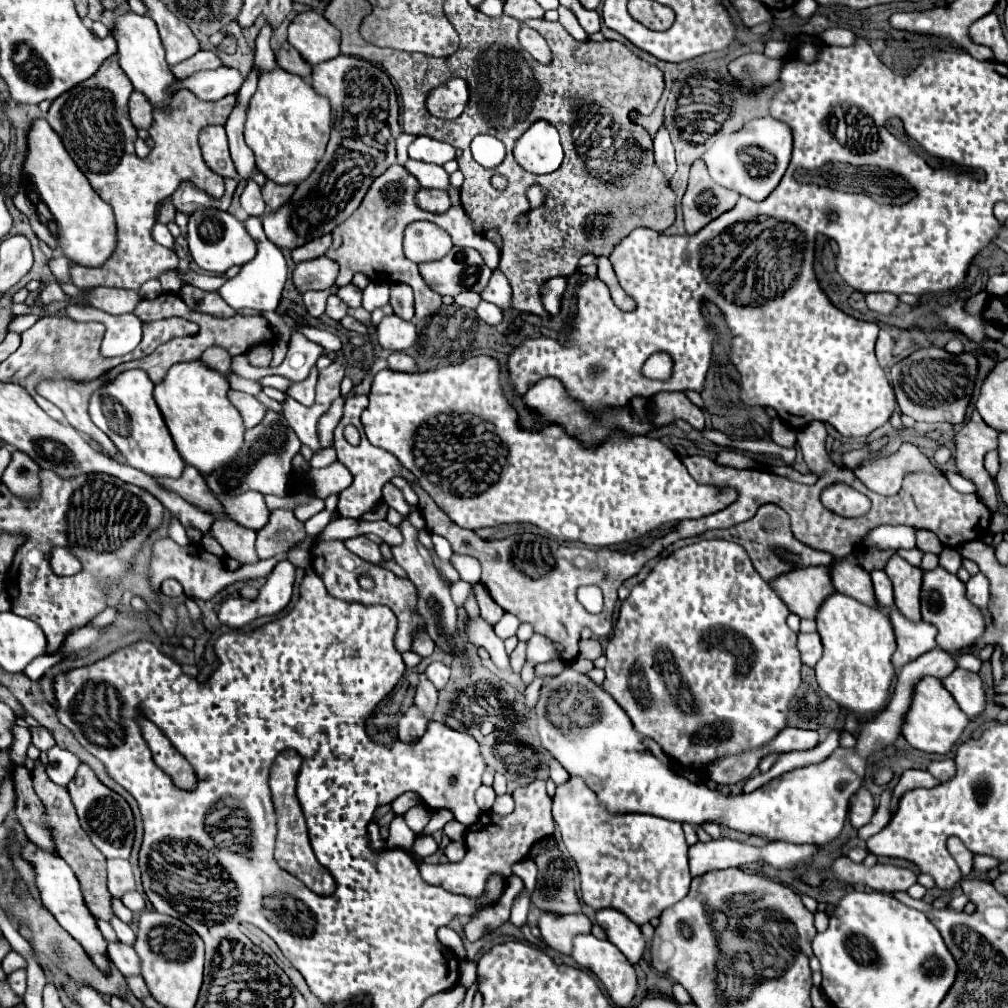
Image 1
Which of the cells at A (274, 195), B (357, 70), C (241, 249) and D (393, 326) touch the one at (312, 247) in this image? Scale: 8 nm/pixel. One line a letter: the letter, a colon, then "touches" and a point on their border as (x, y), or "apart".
A: apart
B: touches (311, 240)
C: apart
D: apart

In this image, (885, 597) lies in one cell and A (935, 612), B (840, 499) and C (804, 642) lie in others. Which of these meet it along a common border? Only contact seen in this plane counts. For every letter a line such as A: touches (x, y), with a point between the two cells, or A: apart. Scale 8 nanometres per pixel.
A: apart
B: apart
C: apart

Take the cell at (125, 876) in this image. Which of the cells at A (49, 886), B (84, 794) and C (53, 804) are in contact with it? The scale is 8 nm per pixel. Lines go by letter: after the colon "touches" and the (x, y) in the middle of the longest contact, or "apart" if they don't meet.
A: apart
B: touches (117, 858)
C: touches (106, 879)

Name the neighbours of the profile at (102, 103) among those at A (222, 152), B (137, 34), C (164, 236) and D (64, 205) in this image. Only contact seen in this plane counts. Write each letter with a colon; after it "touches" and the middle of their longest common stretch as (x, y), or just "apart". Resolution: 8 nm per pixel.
A: touches (201, 152)
B: touches (124, 73)
C: touches (156, 241)
D: touches (93, 191)

